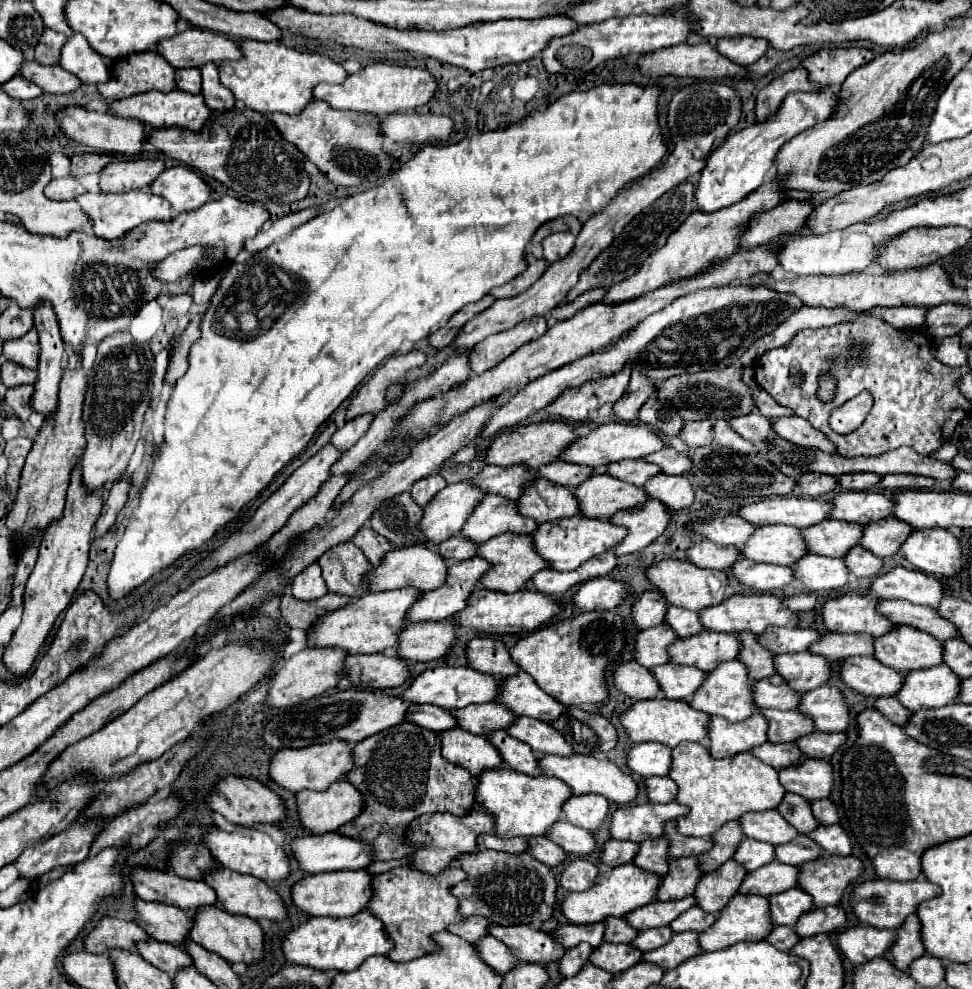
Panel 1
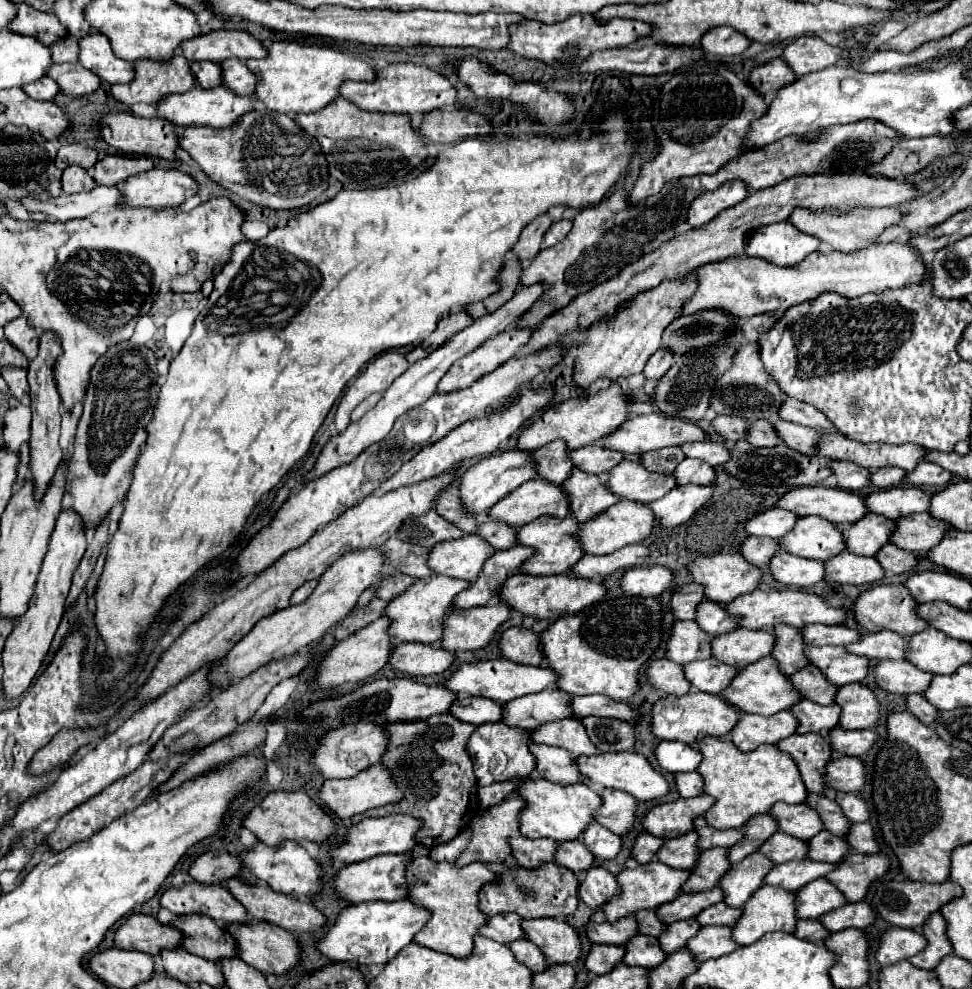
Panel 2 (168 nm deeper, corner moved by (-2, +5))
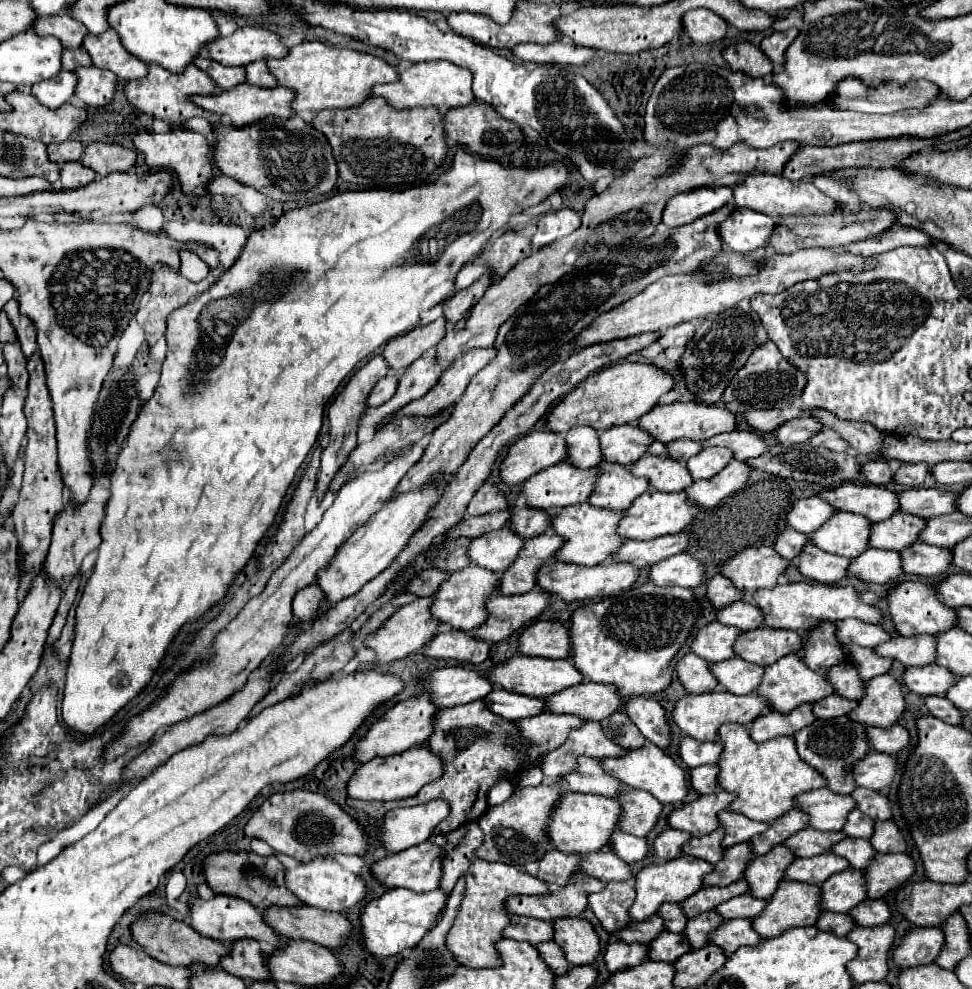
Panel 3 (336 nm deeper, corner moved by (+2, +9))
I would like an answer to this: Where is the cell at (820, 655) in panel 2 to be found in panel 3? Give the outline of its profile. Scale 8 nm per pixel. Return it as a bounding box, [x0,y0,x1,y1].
[847,645,893,681]

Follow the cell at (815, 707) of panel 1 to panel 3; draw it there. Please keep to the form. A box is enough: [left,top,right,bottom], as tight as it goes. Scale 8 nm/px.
[849,675,905,727]

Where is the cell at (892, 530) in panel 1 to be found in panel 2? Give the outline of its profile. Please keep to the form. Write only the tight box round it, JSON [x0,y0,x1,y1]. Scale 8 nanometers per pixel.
[889,513,947,551]

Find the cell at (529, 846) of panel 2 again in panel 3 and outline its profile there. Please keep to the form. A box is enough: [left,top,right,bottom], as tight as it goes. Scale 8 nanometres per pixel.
[539,849,581,887]

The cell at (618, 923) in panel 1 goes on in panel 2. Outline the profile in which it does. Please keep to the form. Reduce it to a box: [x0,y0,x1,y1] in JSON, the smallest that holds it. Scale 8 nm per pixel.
[635,911,663,935]

